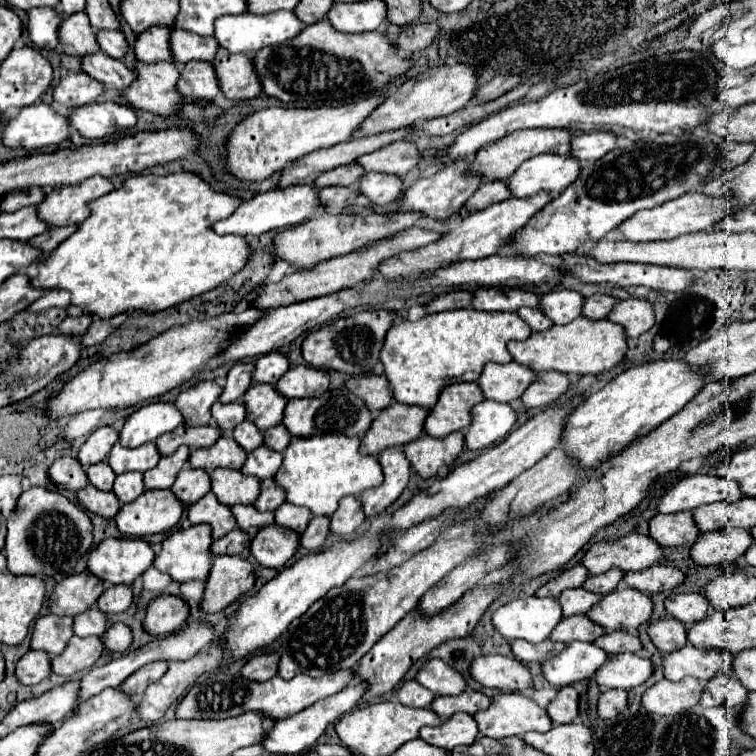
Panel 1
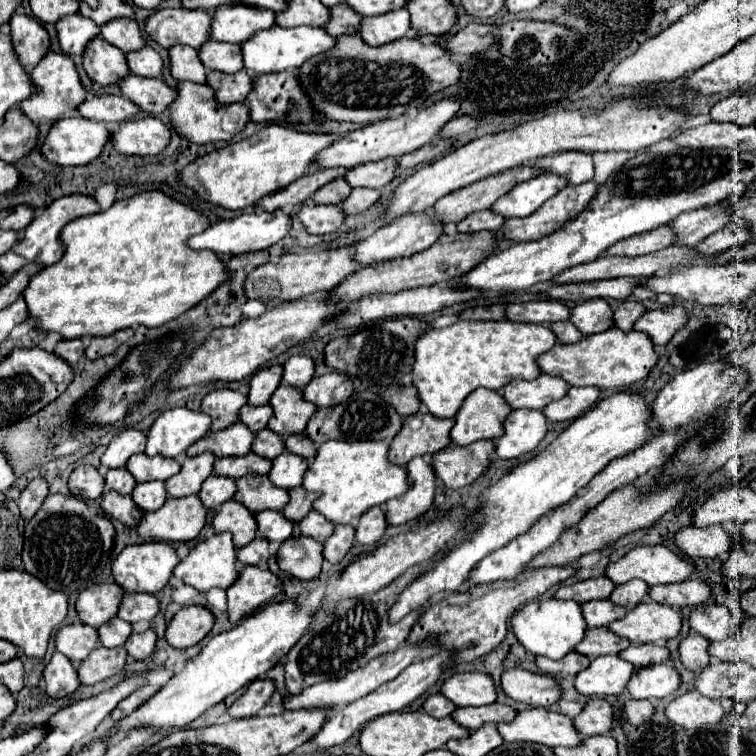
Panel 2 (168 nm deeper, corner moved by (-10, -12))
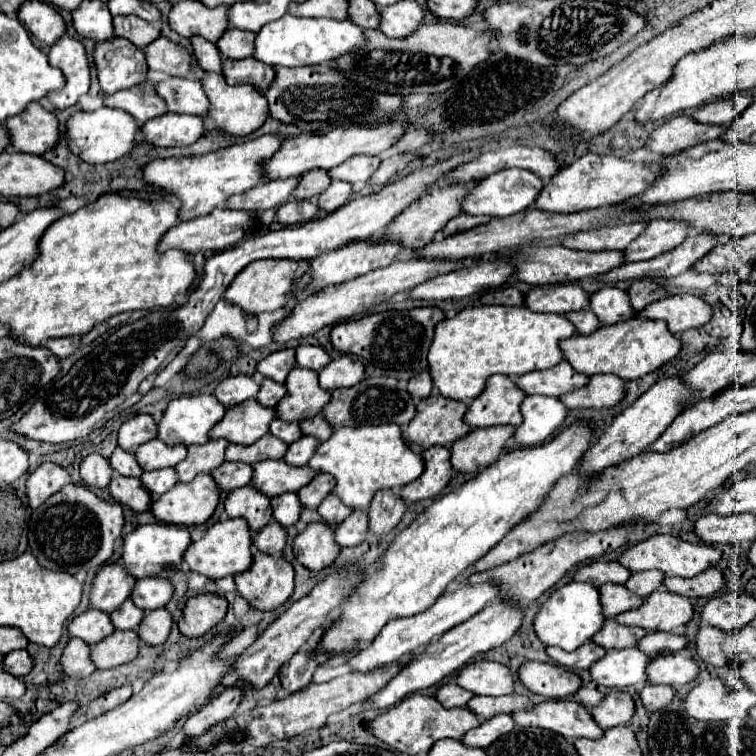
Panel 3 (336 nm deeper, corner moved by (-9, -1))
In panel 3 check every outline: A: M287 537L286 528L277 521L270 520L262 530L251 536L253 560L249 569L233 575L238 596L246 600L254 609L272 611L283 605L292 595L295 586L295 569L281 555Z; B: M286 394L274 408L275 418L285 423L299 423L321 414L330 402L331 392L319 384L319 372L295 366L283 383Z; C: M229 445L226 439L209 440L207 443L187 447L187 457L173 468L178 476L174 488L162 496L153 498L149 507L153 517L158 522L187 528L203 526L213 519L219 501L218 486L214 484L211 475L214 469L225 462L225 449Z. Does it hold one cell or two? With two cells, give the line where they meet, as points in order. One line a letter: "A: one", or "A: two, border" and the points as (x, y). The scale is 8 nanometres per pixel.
A: two, border (254, 550), (257, 549), (276, 557), (281, 555)
B: one
C: two, border (208, 474), (199, 473), (189, 482), (179, 482)

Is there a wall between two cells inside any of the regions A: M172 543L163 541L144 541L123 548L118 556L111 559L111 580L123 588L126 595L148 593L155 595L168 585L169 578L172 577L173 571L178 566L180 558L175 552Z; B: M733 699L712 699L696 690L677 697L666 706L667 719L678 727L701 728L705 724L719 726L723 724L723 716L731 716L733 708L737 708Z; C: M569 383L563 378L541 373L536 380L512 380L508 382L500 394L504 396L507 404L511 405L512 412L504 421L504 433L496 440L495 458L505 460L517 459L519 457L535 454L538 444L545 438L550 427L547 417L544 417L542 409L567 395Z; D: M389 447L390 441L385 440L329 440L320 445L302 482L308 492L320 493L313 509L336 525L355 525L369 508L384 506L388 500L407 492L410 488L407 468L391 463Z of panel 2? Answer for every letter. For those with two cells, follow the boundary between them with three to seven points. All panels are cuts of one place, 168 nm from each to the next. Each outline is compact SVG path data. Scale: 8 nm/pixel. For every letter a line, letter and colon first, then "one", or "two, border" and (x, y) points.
A: one
B: one
C: two, border (512, 409), (521, 407), (539, 407), (541, 409)
D: one

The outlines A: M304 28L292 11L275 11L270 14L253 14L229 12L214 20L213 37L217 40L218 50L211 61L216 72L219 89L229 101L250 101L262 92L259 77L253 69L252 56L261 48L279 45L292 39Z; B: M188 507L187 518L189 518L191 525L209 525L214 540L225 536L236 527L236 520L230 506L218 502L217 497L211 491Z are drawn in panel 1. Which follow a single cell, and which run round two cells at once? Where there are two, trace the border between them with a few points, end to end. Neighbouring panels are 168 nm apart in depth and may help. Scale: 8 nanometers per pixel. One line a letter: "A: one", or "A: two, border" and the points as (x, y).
A: two, border (218, 47), (224, 47), (231, 52), (240, 52), (251, 56)
B: one

